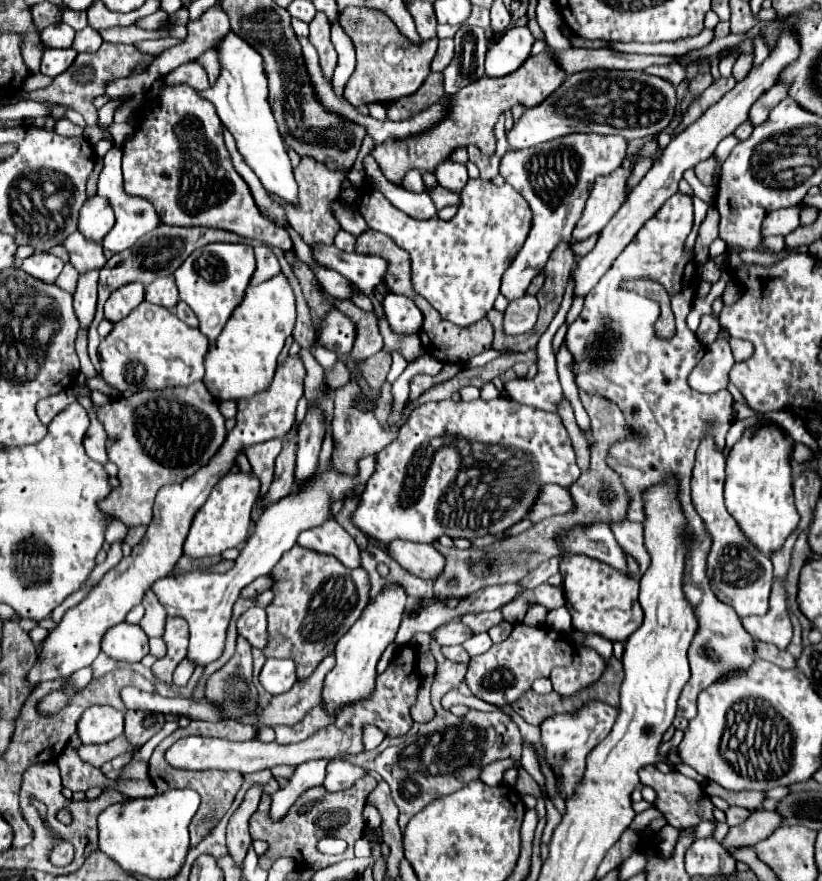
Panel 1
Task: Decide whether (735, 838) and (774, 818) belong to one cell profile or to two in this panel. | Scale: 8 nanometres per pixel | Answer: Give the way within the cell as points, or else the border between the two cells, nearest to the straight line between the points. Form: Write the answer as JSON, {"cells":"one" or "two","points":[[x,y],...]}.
{"cells":"one","points":[[754,834]]}

